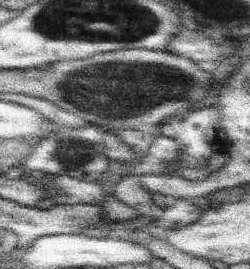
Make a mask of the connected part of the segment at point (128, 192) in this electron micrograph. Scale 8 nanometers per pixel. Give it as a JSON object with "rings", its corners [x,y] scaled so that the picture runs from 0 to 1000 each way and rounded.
{"rings":[[[544,639],[492,654],[468,677],[464,710],[452,721],[516,770],[540,773],[556,799],[620,792],[628,732],[564,684],[556,647]]]}

